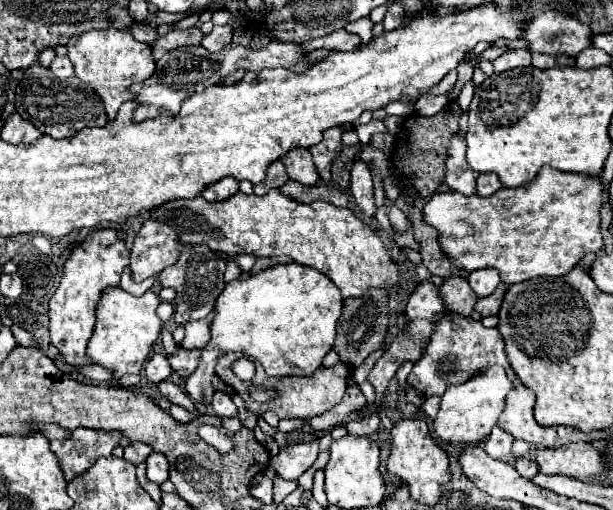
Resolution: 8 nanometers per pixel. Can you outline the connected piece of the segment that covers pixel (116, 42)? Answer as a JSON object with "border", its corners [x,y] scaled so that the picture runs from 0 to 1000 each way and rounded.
{"border":[[[148,59],[142,67],[126,67],[109,82],[113,118],[122,129],[122,149],[148,169],[162,192],[168,192],[168,208],[175,231],[184,235],[194,208],[217,188],[204,176],[220,161],[233,161],[250,145],[253,118],[246,114],[243,86],[223,82],[210,59]]]}

